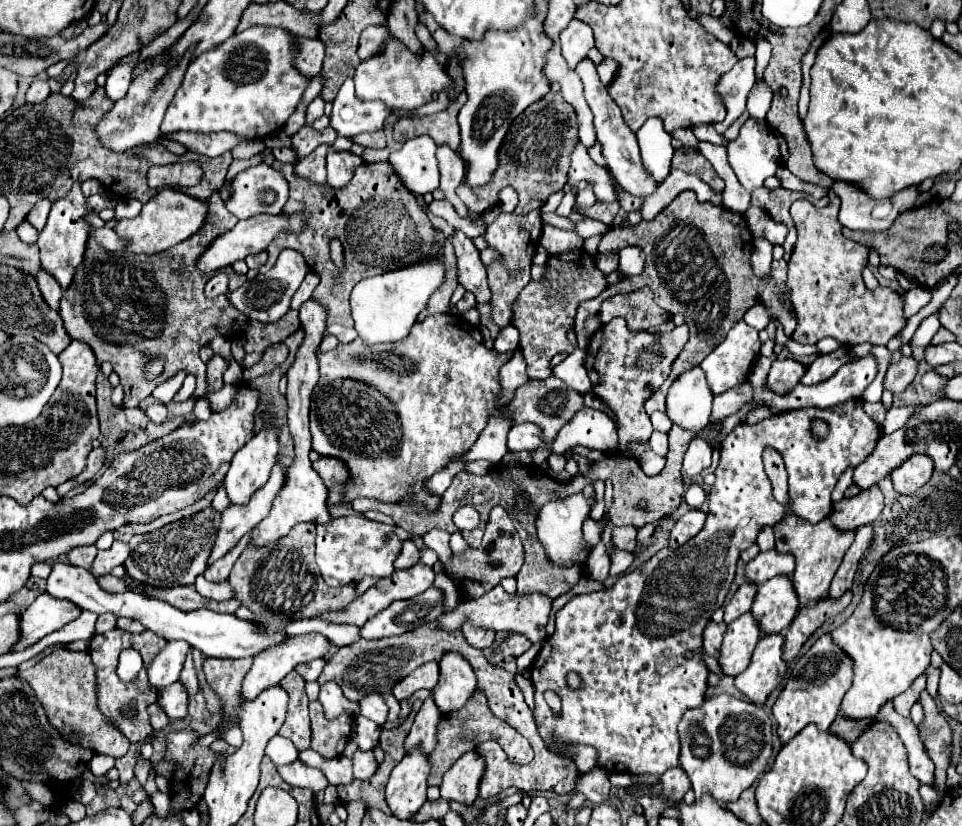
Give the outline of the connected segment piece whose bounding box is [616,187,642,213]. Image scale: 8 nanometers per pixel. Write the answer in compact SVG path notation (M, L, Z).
M618 187L618 191L616 191L616 197L618 197L618 203L620 203L620 207L624 209L624 211L638 211L640 207L642 207L642 199L638 199L638 197L634 197L634 195L628 195L626 191L622 191L620 187Z

